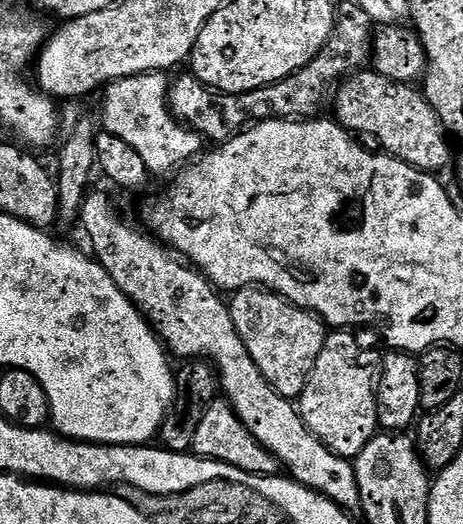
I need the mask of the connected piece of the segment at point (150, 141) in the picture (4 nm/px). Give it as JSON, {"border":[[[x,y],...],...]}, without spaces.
{"border":[[[147,72],[141,76],[131,76],[130,78],[122,78],[121,80],[116,80],[113,84],[107,85],[103,89],[102,97],[104,96],[104,124],[102,120],[103,131],[109,132],[114,135],[116,138],[122,138],[123,142],[126,142],[127,145],[132,146],[134,150],[138,152],[139,157],[145,162],[148,167],[149,172],[153,177],[158,178],[158,176],[164,176],[167,172],[172,172],[171,174],[176,174],[181,171],[186,165],[190,164],[192,160],[197,159],[201,152],[203,151],[204,138],[195,129],[189,127],[189,125],[181,122],[176,113],[172,110],[172,105],[170,103],[170,80],[165,73],[162,72]]]}

